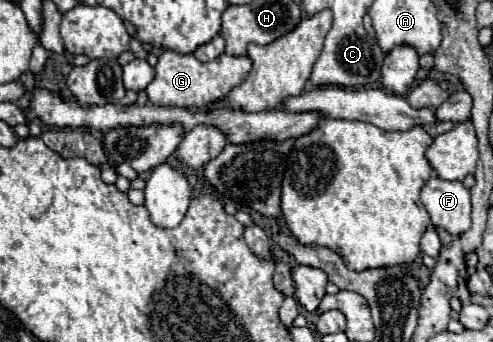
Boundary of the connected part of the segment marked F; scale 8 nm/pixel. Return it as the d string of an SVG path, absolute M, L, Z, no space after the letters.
M432 175L424 183L420 199L434 227L444 227L454 235L470 229L470 191L462 181L444 181Z

